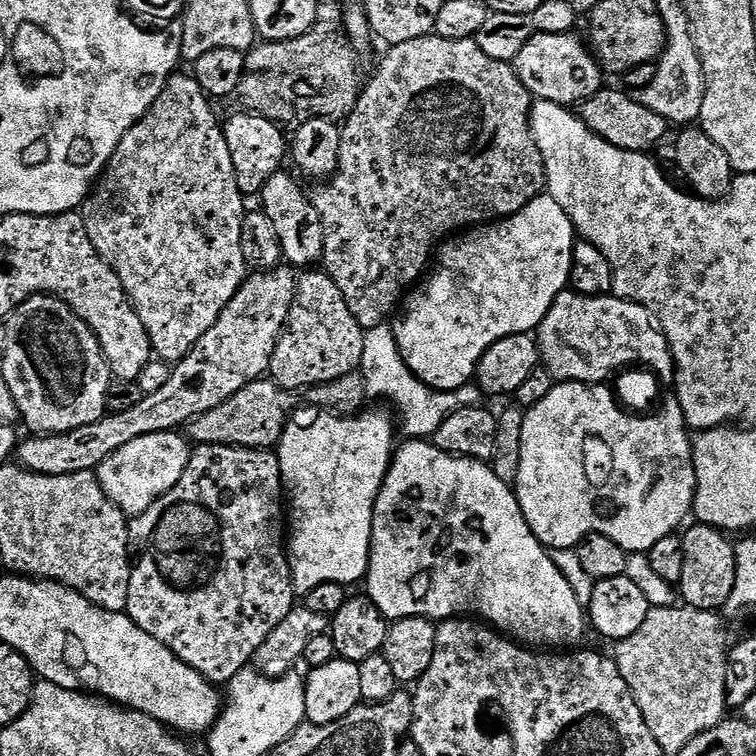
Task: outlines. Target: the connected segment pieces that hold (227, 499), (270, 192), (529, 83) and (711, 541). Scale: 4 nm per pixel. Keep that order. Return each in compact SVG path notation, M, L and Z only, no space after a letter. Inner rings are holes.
M201 444L191 449L188 465L178 478L178 482L169 492L162 494L140 516L131 517L128 525L128 547L134 561L130 574L130 598L127 614L146 634L158 638L162 646L166 646L186 666L198 670L211 684L227 685L239 671L253 663L256 652L270 638L270 634L290 614L297 603L298 593L292 585L292 562L289 549L286 547L286 493L280 477L280 458L272 450L253 450L250 448L235 448L229 444Z
M288 170L276 172L274 178L266 182L260 195L260 202L262 202L260 204L262 211L277 228L284 260L296 268L299 268L298 266L310 268L317 265L323 259L325 248L325 231L322 230L321 215L312 204L307 191L304 192L299 182L288 173Z
M537 32L514 61L522 86L536 100L545 100L565 106L579 106L586 98L598 94L606 84L606 73L592 55L592 49L576 34L542 34ZM581 40L581 41L580 41ZM573 104L573 105L572 105Z
M699 522L693 525L693 528L685 527L682 532L683 565L678 596L687 607L715 612L727 605L730 593L734 590L736 546L719 528Z

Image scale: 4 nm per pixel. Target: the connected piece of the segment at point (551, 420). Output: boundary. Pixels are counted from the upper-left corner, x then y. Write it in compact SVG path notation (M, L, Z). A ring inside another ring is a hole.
M566 380L557 382L550 390L550 394L546 394L546 398L542 398L542 402L538 402L538 406L525 411L522 422L520 465L518 466L518 478L514 485L514 491L530 530L549 550L557 548L575 549L582 538L597 532L598 534L606 534L606 538L618 542L618 546L622 546L624 552L646 554L652 549L654 542L673 535L685 523L683 520L692 512L692 503L696 497L696 471L692 461L693 437L690 435L688 423L684 421L682 406L678 402L678 398L673 398L672 404L668 404L668 408L664 408L664 416L656 416L656 420L639 420L635 414L627 410L616 412L619 404L620 401L617 400L615 391L607 383L583 384L582 382Z

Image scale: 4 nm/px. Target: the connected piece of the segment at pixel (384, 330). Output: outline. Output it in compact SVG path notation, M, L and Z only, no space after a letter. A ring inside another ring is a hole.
M386 324L369 328L364 333L362 362L359 371L362 372L367 384L367 392L371 399L384 398L392 402L398 410L398 424L401 433L407 439L427 439L436 433L442 422L456 409L472 408L481 405L483 392L475 383L469 382L456 391L438 391L428 387L406 366L405 360L398 350L395 331Z

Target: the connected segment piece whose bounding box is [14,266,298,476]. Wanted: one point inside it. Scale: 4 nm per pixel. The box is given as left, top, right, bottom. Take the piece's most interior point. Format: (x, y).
(237, 350)

